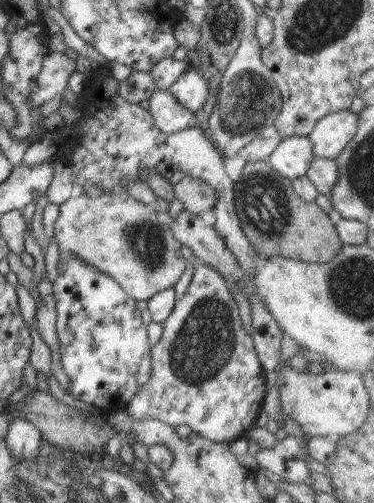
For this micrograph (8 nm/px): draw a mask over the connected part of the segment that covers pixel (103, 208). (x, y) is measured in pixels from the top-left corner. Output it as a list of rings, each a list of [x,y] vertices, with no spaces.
[[[128,193],[71,197],[59,205],[59,216],[49,232],[51,240],[57,243],[60,259],[76,254],[97,271],[115,279],[136,301],[173,287],[186,270],[182,244],[173,236],[169,224],[152,206]]]

